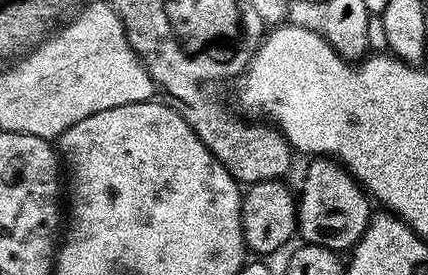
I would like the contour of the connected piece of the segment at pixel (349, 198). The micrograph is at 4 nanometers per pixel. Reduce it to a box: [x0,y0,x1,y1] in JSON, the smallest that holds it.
[297,154,367,247]

